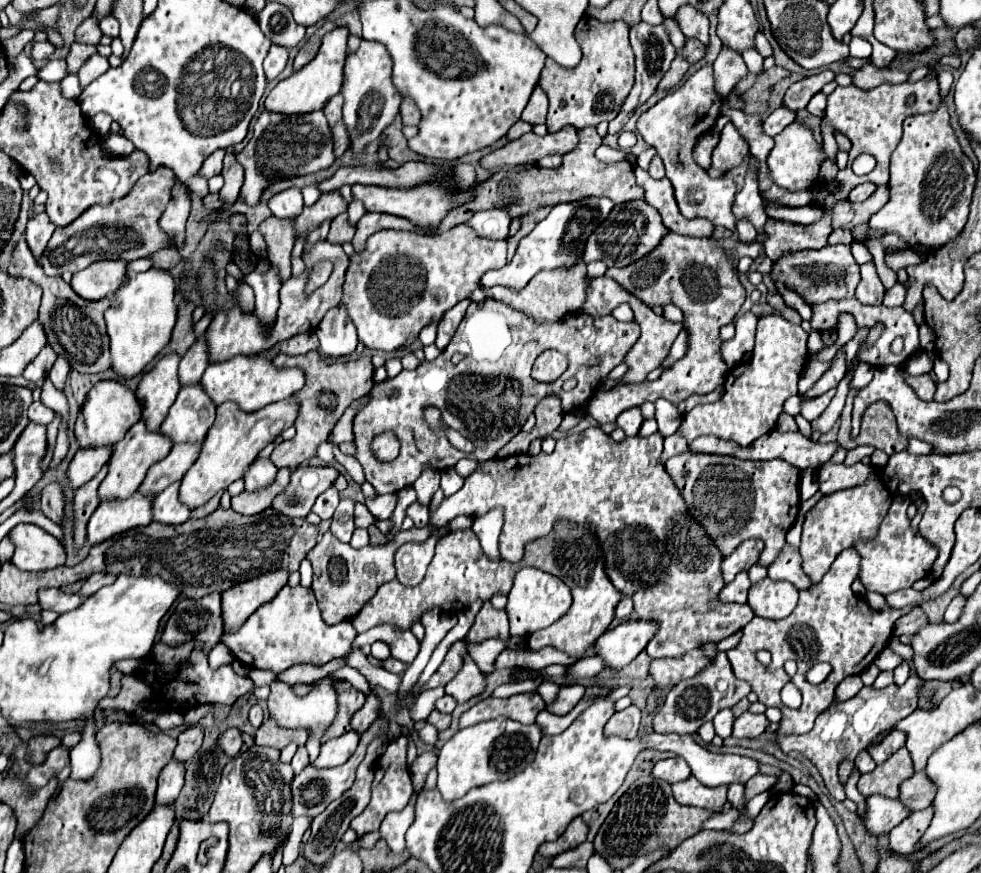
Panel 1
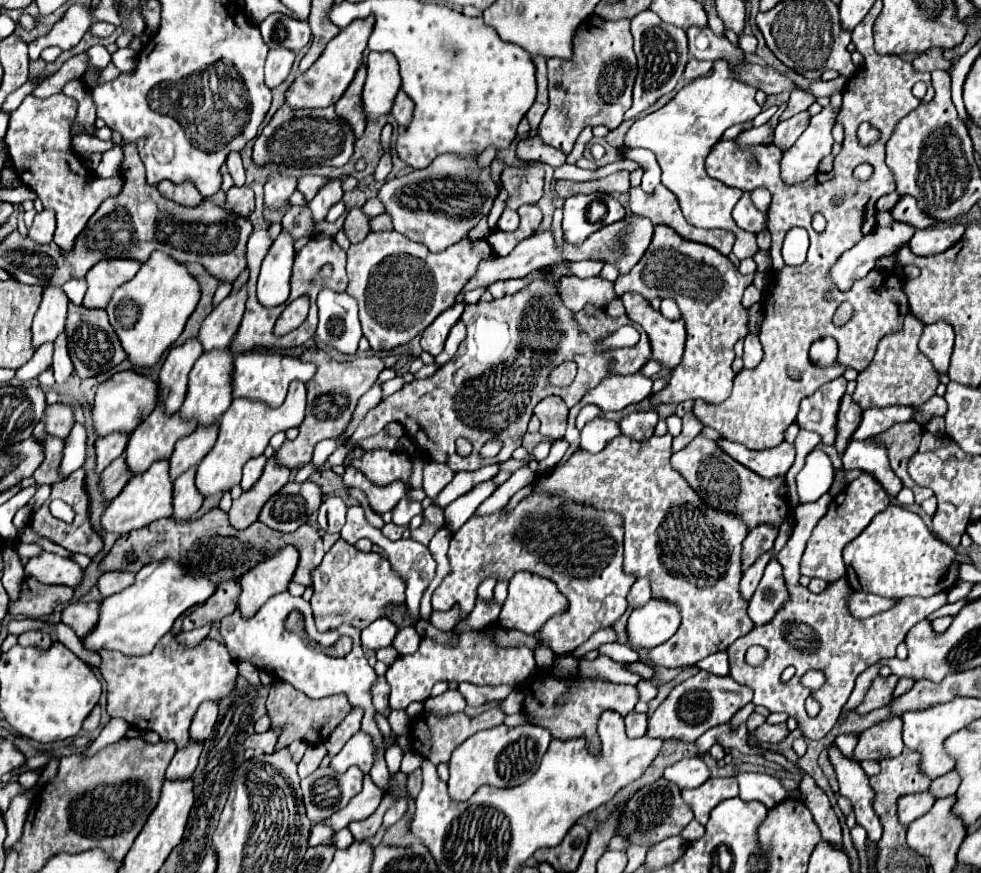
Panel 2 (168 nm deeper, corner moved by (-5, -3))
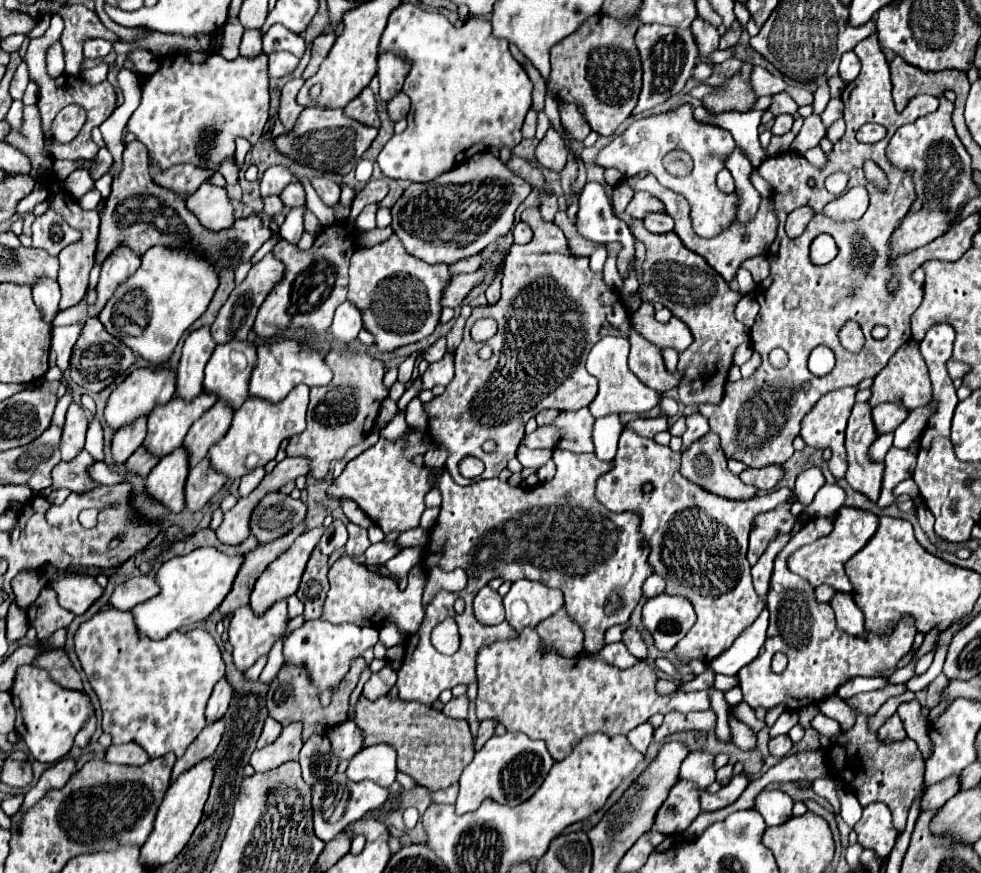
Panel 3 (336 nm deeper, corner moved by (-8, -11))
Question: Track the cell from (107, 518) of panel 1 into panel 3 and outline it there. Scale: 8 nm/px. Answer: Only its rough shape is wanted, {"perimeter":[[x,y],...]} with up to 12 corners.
{"perimeter":[[179,447],[145,479],[151,499],[173,513],[185,509],[183,487],[189,473]]}

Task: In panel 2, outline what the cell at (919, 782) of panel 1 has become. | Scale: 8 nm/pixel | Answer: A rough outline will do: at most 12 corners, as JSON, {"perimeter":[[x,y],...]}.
{"perimeter":[[958,771],[932,781],[930,793],[948,797],[958,791]]}

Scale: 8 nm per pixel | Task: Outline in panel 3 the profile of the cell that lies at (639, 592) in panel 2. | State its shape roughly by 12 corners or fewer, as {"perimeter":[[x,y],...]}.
{"perimeter":[[651,575],[643,583],[643,597],[651,599],[661,595],[665,581]]}

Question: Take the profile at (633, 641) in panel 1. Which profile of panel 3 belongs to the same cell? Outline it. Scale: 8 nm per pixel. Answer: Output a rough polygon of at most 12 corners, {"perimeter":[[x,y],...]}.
{"perimeter":[[685,597],[643,605],[655,647],[671,651],[695,623]]}

